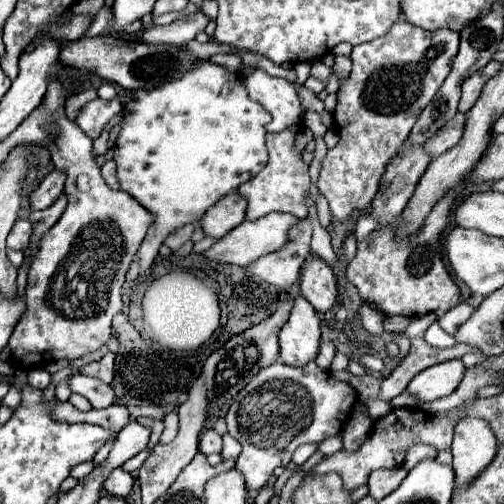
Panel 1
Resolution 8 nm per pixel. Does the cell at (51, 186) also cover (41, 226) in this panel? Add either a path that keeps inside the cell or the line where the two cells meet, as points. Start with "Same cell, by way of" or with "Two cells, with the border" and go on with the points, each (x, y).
Two cells, with the border (29, 212), (43, 211), (45, 208), (51, 207), (60, 198), (60, 195), (63, 194)

